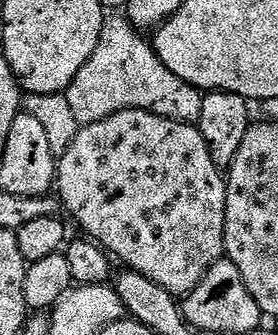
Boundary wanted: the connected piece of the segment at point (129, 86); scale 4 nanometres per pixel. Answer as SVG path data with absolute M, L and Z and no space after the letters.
M104 16L97 47L93 55L89 55L85 67L77 71L65 94L80 126L92 125L126 109L145 109L174 121L198 122L203 93L173 75L155 54L154 44L143 37L146 36L126 16Z

